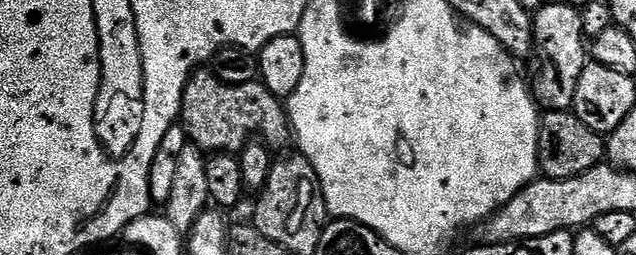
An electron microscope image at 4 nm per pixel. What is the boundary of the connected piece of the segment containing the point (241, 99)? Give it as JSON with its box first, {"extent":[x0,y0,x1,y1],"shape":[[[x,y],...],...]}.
{"extent":[179,69,291,153],"shape":[[[198,69],[186,79],[179,123],[185,128],[188,142],[206,153],[239,153],[254,136],[260,137],[273,149],[285,147],[288,143],[290,146],[291,143],[289,112],[286,104],[282,100],[276,99],[265,88],[264,83],[254,81],[243,85],[227,85],[221,83],[219,77],[215,77],[215,73],[211,69]]]}

